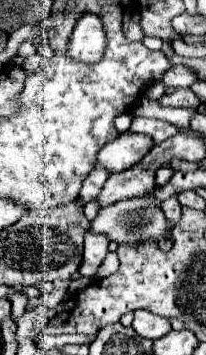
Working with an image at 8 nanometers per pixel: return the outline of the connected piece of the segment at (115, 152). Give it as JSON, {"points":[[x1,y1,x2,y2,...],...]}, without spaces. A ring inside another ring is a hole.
{"points":[[124,132,118,134,112,142,108,142,100,154,98,154,98,166,108,168,112,174,126,170,134,166,134,162,142,160,146,152,154,146,154,140,148,134,138,134,138,132]]}

